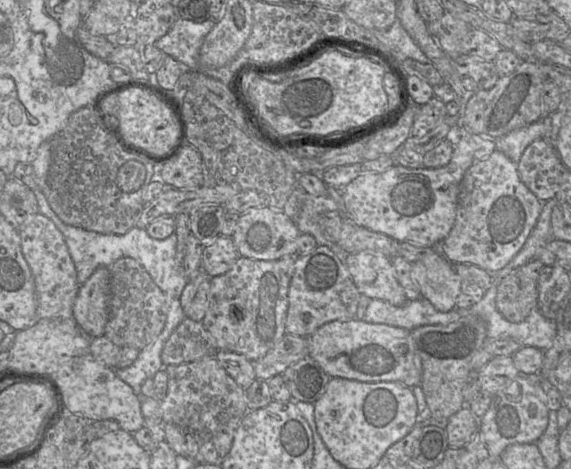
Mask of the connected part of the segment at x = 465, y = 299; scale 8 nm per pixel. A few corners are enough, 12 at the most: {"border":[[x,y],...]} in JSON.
{"border":[[455,263],[461,279],[456,308],[483,298],[492,274],[470,263]]}

